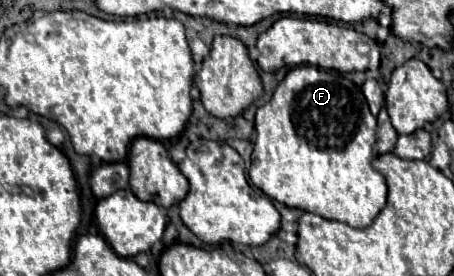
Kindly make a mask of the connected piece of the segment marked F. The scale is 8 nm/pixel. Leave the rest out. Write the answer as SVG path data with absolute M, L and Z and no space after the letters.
M305 64L298 65L292 68L286 74L286 78L278 84L278 88L274 90L272 100L256 110L256 142L253 144L253 152L251 155L250 180L266 196L270 196L270 198L274 198L274 200L278 200L278 202L282 202L282 204L286 204L290 208L300 208L300 210L318 214L318 216L328 218L328 220L338 220L338 222L350 224L354 228L366 228L366 226L370 226L374 222L374 218L386 206L386 180L384 180L384 176L378 170L372 168L372 148L376 144L374 128L376 128L376 120L374 120L372 112L368 110L368 102L366 102L362 90L354 82L350 82L348 78L344 78L340 72L334 72L334 70L324 70Z

